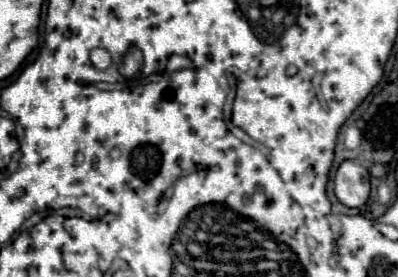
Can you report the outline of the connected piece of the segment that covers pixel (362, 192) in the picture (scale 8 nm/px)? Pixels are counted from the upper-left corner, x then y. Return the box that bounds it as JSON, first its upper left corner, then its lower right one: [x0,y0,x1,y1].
[334,161,370,207]

